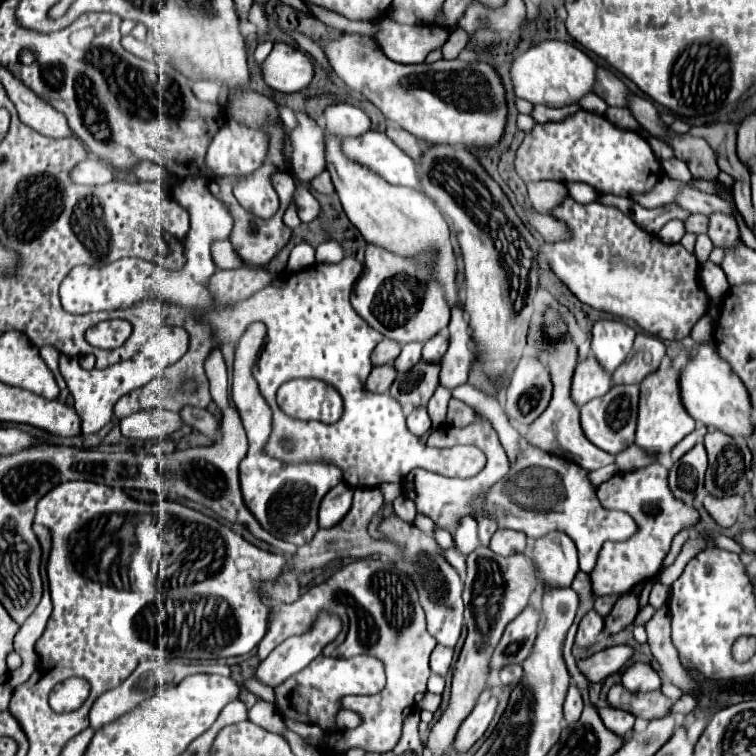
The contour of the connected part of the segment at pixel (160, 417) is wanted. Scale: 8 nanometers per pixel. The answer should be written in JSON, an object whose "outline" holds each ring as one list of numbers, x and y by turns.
{"outline":[[167,409,139,411,129,417,123,417,119,427,123,437,131,441,153,441,157,437,169,437,183,425,179,413]]}

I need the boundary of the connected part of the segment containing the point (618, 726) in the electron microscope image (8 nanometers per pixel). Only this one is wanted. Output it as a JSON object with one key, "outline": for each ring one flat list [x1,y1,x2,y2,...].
{"outline":[[603,705,603,707,599,707,597,711,599,711,599,717,603,719,605,727,611,729,613,733,617,733,617,735,627,735,627,733,633,729,635,717,629,715,627,711,617,711,615,707,609,707,609,705]]}

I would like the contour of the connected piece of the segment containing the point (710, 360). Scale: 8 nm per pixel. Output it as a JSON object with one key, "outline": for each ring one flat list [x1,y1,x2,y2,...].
{"outline":[[713,343,697,345,691,351,689,363,681,369,681,397,683,405,695,421,701,421,705,427,715,427,725,431,727,435,737,437,751,437,755,425,751,423,751,403,745,385,741,383,739,375,733,373,727,361,719,359]]}

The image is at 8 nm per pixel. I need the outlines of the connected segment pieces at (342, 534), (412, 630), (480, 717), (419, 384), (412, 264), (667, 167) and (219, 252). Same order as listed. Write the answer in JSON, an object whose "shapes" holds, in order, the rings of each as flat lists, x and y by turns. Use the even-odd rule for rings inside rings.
{"shapes":[[[355,489,353,507,343,517,343,521,331,529,319,529,311,543,297,549,297,553,289,561,289,567,295,571,305,571,305,569,323,567,325,563,329,563,333,559,343,559,343,557,357,557,359,559,359,557,373,555,373,551,377,551,377,547,373,547,373,539,367,533,367,525,369,525,371,517,375,515,375,511,379,511,379,505,383,505,383,497,381,497,379,489]],[[359,559,337,573,333,573,321,585,311,587,305,595,301,595,293,603,281,605,277,619,267,629,265,637,259,643,257,655,265,659,279,643,283,643,283,635,299,635,299,617,307,617,307,613,335,611,341,607,347,611,347,633,337,645,337,641,325,647,325,655,329,657,353,657,359,653,373,655,385,663,387,685,381,693,371,697,345,697,341,699,345,709,351,709,363,717,363,723,357,729,347,729,341,733,331,733,325,737,325,745,331,755,343,755,353,747,361,747,365,751,385,753,391,751,399,737,403,719,413,711,413,697,417,693,427,691,427,679,431,675,429,655,435,649,437,641,427,633,425,613,419,605,417,589,397,565,381,563,379,559],[289,627,295,627,295,633,289,633]],[[491,697,489,701,485,703,477,703,475,709,471,711,471,715,461,723,459,727,459,733,455,737,455,743,453,743,453,749,457,753,465,753,471,749,471,745,487,731,493,715,495,715,495,709,497,709,497,699]],[[419,361,405,375,397,375,389,393,401,403,401,407,425,407,439,383,439,365]],[[367,245,367,249,365,249,365,269,363,269,363,275,359,277,355,289,353,289,351,305,357,311,357,315,361,319,365,319,365,323,369,327,373,327,383,337,393,339,401,345,411,343,411,341,425,343,449,325,449,305,443,297,441,287,429,275,429,257,425,257,425,259,403,259,403,257,389,253,381,247,375,247,375,245]],[[676,157,662,161,661,167,665,174,669,175,671,179,679,179,679,181,691,181,691,173,689,173,687,165]],[[229,239,213,243,213,259,215,259,215,265,217,265,219,269,237,269,237,267,243,267,243,263,241,263,241,259,235,255]]]}

